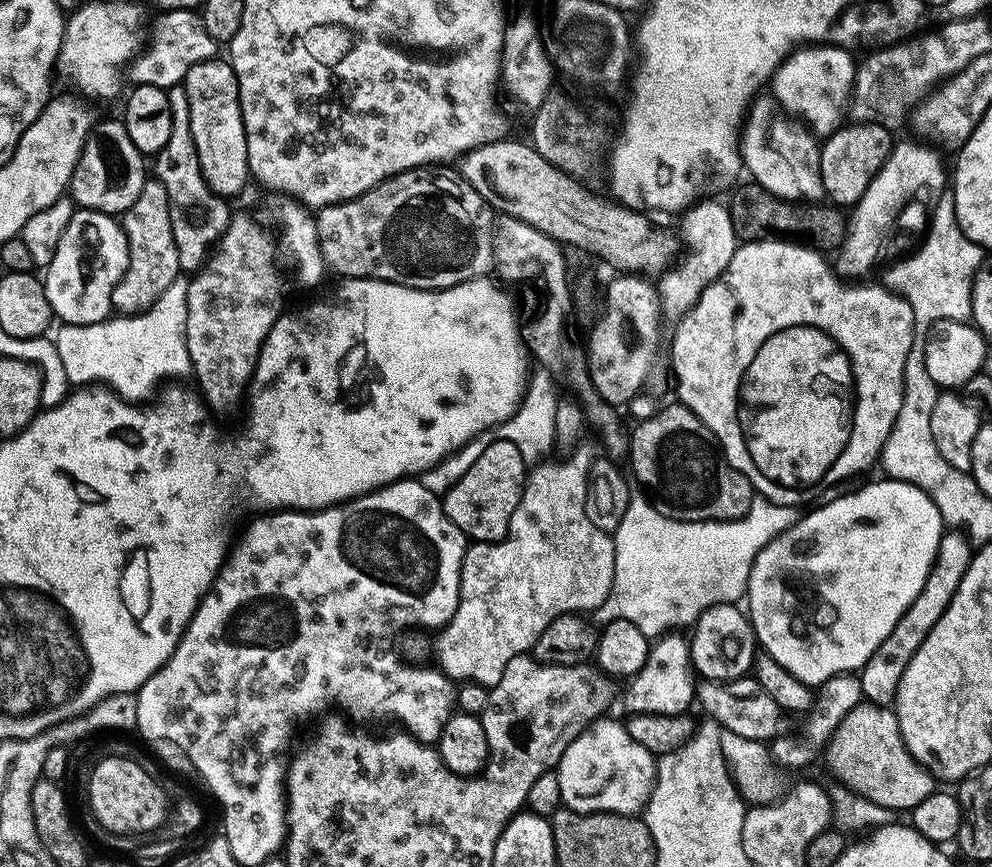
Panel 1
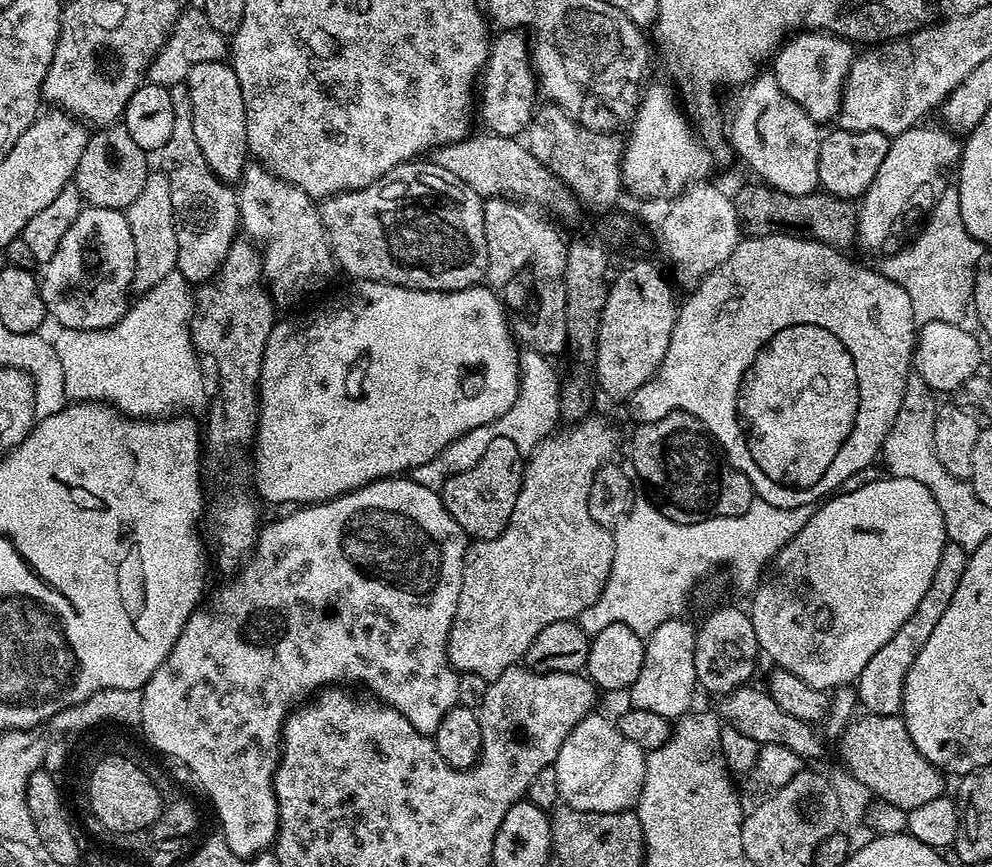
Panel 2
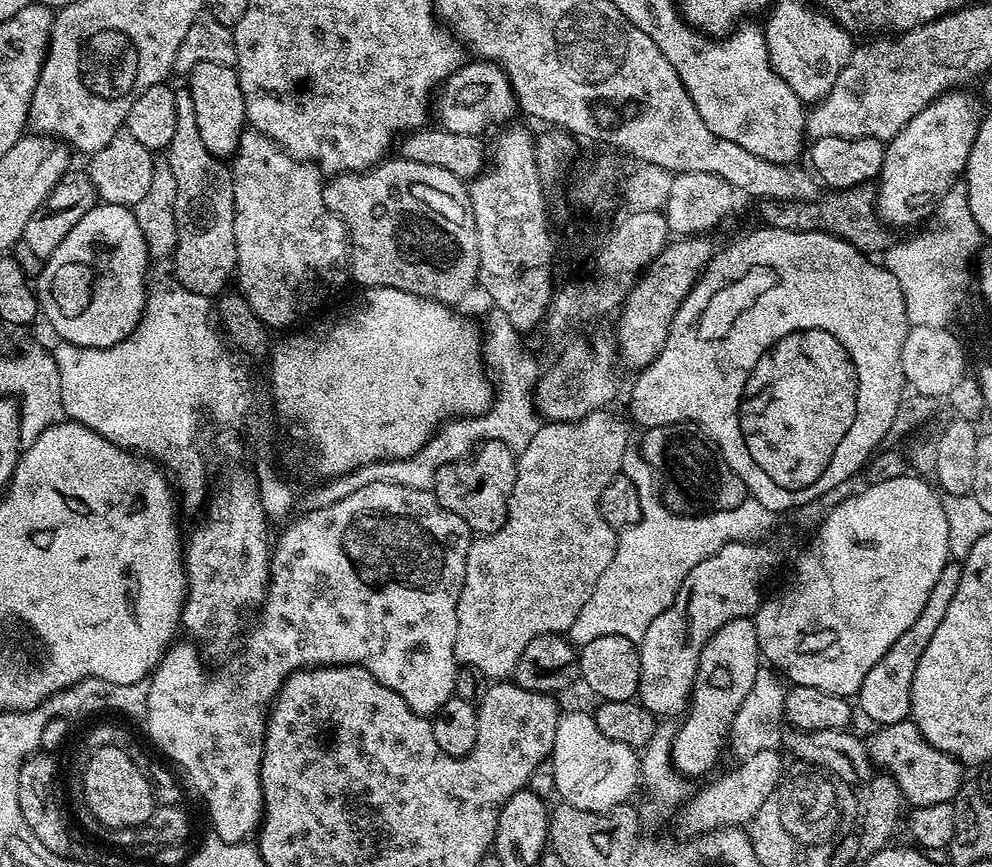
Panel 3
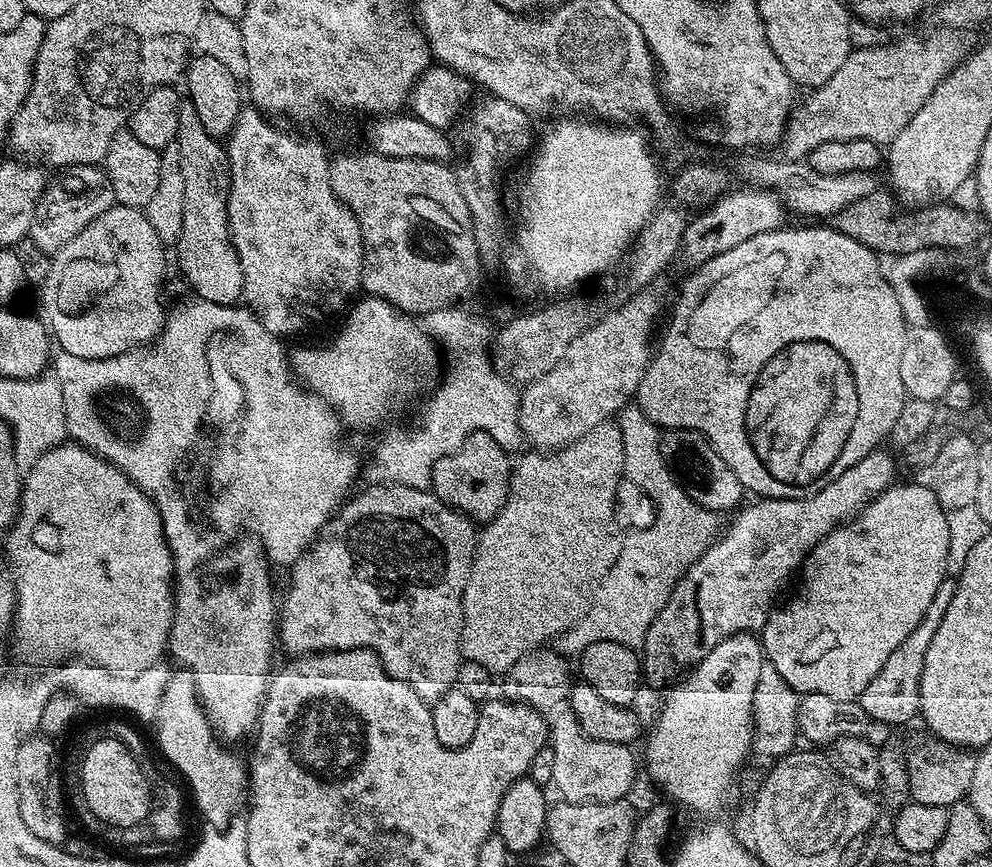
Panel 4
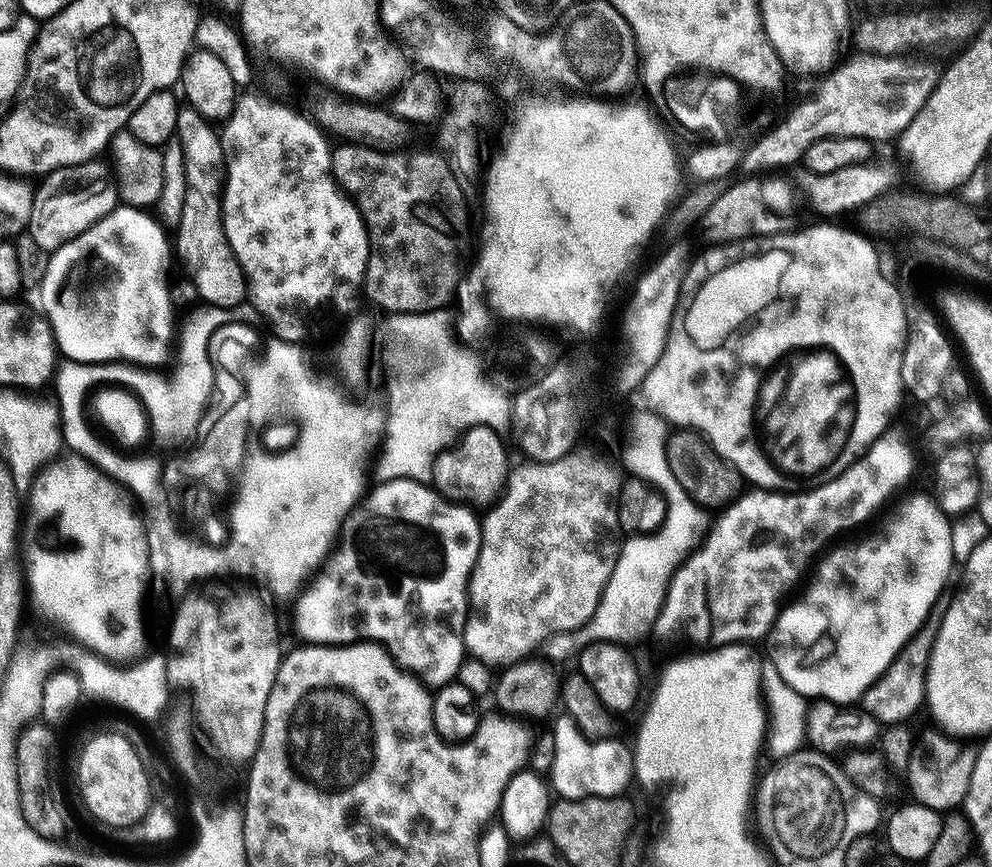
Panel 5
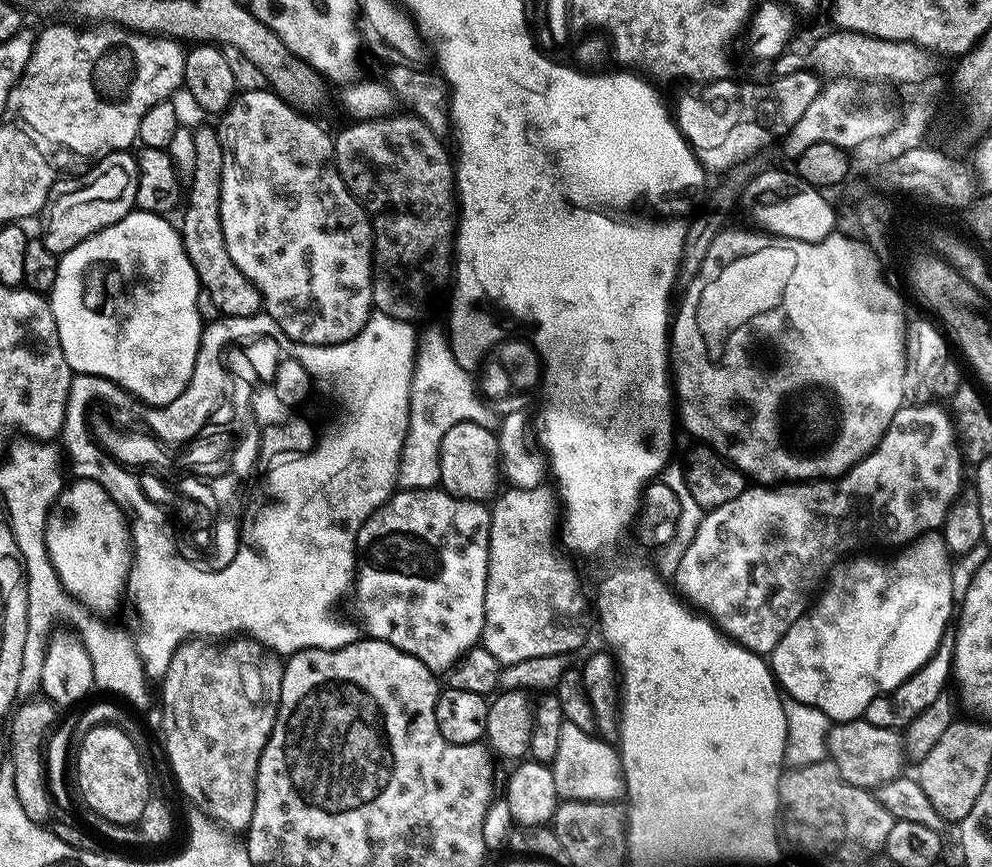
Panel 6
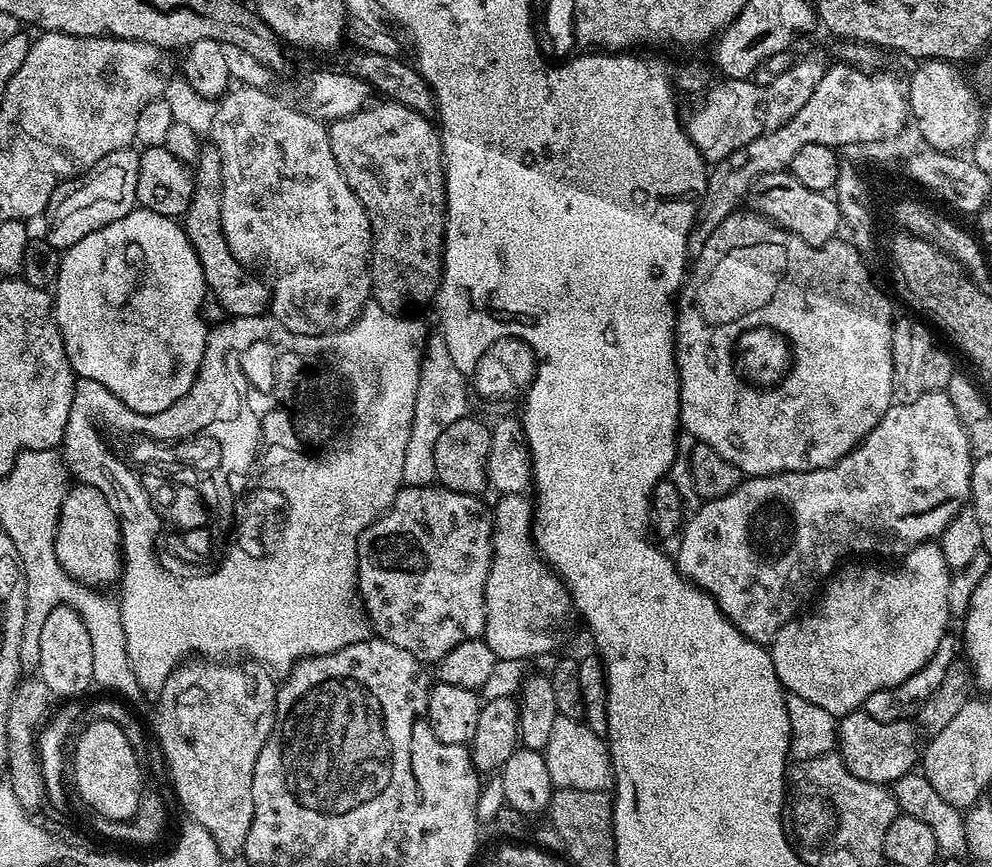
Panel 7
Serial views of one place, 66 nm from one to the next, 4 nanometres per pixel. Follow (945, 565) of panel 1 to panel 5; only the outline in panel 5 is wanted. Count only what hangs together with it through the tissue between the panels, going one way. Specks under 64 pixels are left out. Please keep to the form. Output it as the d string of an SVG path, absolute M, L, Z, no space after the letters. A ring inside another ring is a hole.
M947 595L938 597L926 618L926 622L912 636L902 651L893 658L892 665L865 690L862 697L863 711L869 712L882 726L903 725L904 720L910 719L919 708L925 707L928 695L928 663L940 623L948 609L948 601Z

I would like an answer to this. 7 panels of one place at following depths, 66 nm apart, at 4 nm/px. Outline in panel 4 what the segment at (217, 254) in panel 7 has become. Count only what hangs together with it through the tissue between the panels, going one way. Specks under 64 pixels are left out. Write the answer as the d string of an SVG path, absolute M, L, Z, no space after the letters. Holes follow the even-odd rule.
M184 98L181 99L180 109L178 110L178 130L176 131L176 139L174 141L178 146L178 154L182 164L182 186L185 187L184 205L182 206L182 234L180 239L174 245L176 256L180 259L180 272L188 279L188 284L193 288L195 295L206 302L214 302L215 304L235 305L235 300L239 301L244 295L244 279L242 278L242 266L240 259L236 253L236 247L232 244L232 234L228 230L228 187L230 186L230 174L228 173L228 150L227 147L217 137L211 136L206 130L206 126L202 126L202 118L198 118L198 110L194 110L192 101Z

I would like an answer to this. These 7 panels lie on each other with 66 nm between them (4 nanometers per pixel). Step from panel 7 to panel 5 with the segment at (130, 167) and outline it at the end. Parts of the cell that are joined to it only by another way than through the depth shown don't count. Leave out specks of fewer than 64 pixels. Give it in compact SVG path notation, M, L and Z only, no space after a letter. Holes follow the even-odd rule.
M103 159L88 160L85 164L75 164L49 172L39 181L40 189L32 193L32 209L26 225L27 235L42 246L49 254L54 254L66 246L66 242L78 240L90 226L99 224L118 207L118 184L111 167L103 164Z

